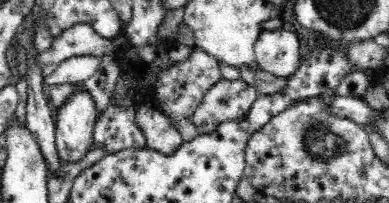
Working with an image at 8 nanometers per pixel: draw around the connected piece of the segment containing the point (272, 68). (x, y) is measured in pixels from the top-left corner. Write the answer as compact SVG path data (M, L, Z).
M291 28L261 31L253 49L258 69L289 78L301 66L300 38Z

